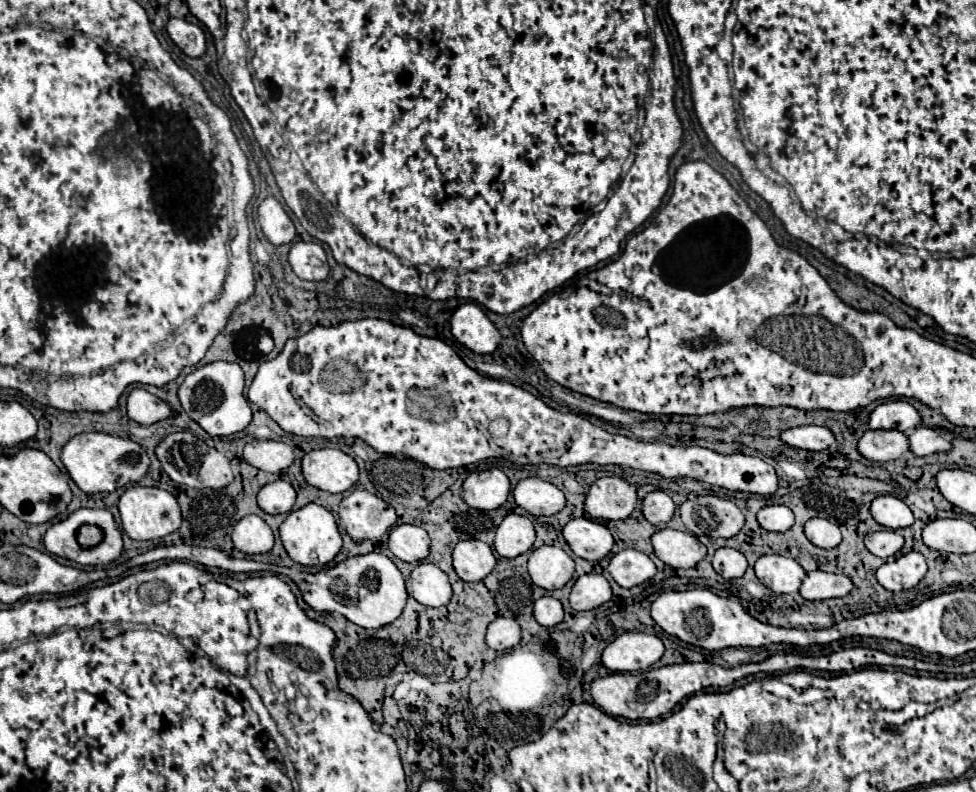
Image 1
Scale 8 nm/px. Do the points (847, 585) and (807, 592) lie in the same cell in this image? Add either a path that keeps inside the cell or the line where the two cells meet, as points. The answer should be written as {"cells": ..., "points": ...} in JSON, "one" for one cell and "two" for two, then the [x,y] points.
{"cells":"one","points":[[827,590]]}

